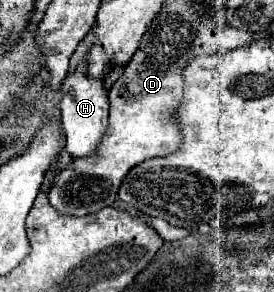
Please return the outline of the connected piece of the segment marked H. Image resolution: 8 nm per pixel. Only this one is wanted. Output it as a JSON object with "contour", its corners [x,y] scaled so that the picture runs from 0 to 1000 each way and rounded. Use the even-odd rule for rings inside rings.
{"contour":[[[285,226],[270,253],[248,253],[226,274],[219,315],[226,315],[219,384],[226,384],[226,438],[241,452],[241,521],[270,541],[328,534],[343,507],[365,493],[380,445],[394,432],[394,315],[380,301],[380,281],[307,260],[307,226]]]}

